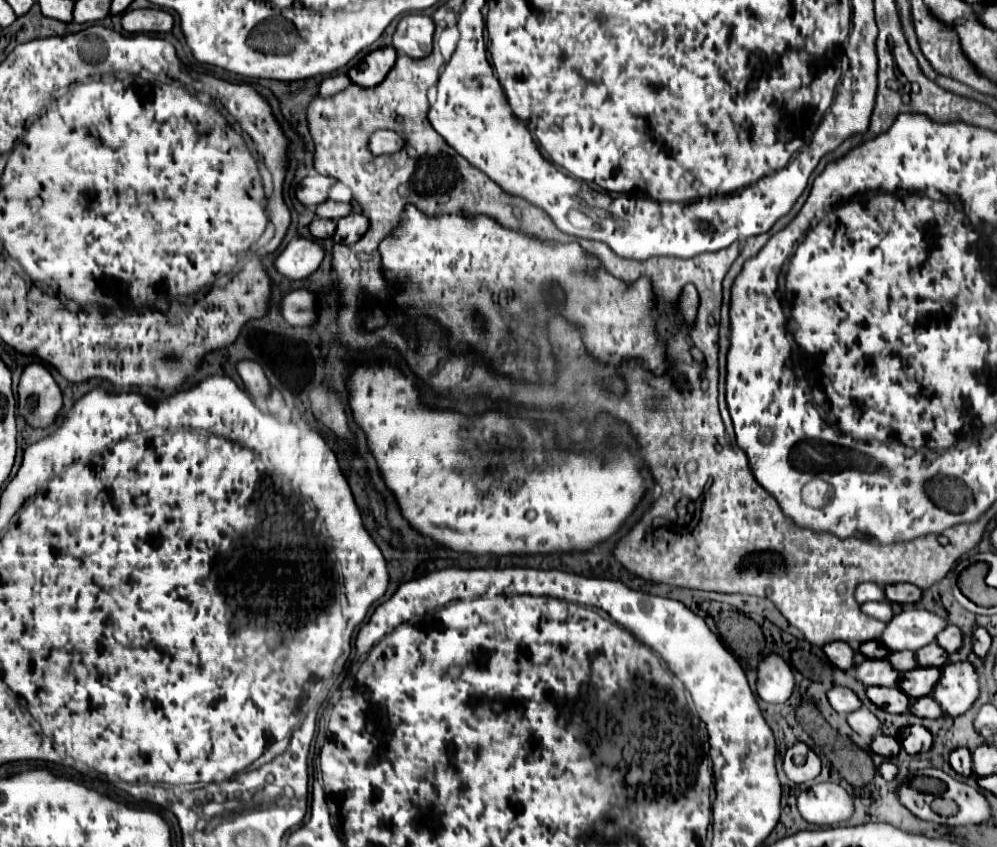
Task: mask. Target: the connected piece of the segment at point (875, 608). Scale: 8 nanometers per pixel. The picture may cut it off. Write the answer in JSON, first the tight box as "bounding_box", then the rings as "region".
{"bounding_box":[860,600,892,622],"region":[[[882,600],[882,602],[866,602],[860,608],[862,608],[864,614],[868,614],[868,616],[880,620],[880,622],[888,622],[892,618],[892,608],[890,608],[890,604],[886,600]]]}

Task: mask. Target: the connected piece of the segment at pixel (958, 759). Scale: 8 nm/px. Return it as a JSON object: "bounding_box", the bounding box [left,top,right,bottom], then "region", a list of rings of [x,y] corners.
{"bounding_box":[948,748,972,776],"region":[[[956,748],[956,750],[952,750],[948,762],[950,762],[950,766],[952,766],[958,774],[962,774],[962,776],[970,776],[970,774],[972,774],[972,764],[970,764],[972,758],[970,758],[968,748]]]}

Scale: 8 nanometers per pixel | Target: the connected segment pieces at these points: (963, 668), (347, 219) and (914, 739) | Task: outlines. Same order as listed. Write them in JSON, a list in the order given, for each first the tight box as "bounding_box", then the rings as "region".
[{"bounding_box":[930,664,978,716],"region":[[[946,664],[930,696],[938,702],[946,716],[964,714],[978,696],[978,676],[972,664]]]},{"bounding_box":[334,214,368,244],"region":[[[350,214],[350,216],[344,216],[336,222],[336,232],[334,232],[334,242],[336,244],[354,244],[356,240],[360,240],[360,236],[364,236],[368,228],[368,220],[364,220],[364,216],[360,214]]]},{"bounding_box":[896,726,932,754],"region":[[[906,726],[896,736],[908,754],[918,754],[932,746],[932,734],[924,726]]]}]

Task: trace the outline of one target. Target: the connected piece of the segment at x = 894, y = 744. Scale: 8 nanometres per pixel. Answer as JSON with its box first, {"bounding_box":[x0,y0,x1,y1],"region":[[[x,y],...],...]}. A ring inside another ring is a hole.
{"bounding_box":[870,732,900,758],"region":[[[882,732],[876,734],[876,736],[872,738],[870,748],[872,748],[874,754],[880,754],[880,756],[884,756],[884,758],[896,756],[896,754],[900,752],[900,744],[898,744],[898,740],[892,738],[892,736],[884,736]]]}

